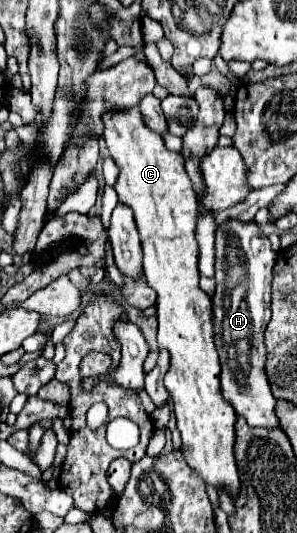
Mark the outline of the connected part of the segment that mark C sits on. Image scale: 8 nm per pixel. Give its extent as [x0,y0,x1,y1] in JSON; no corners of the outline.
[103,106,239,498]

